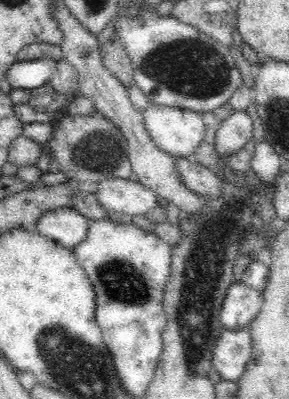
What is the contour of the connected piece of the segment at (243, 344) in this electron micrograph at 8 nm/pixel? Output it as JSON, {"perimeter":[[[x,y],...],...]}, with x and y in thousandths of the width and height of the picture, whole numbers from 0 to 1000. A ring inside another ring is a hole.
{"perimeter":[[[782,825],[751,847],[747,867],[737,877],[734,922],[754,930],[768,955],[820,957],[844,937],[862,900],[869,897],[872,850],[862,825]]]}

